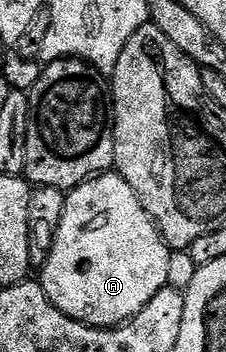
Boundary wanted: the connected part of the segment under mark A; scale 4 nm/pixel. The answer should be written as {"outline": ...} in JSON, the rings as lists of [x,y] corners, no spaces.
{"outline":[[[103,174],[69,189],[60,222],[53,229],[54,245],[46,256],[40,283],[44,294],[68,318],[90,328],[117,328],[134,319],[161,288],[172,280],[172,252],[158,230],[154,219],[146,213],[140,198],[117,174]]]}

